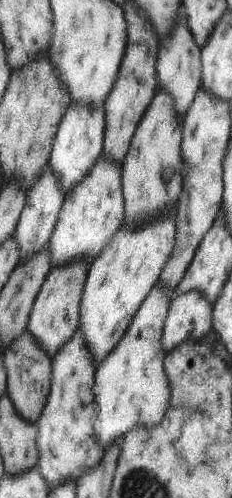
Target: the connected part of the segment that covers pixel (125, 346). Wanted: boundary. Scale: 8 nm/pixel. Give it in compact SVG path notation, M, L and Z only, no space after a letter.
M157 284L144 299L144 304L134 313L118 345L95 368L96 441L100 441L105 452L116 439L124 441L132 429L140 425L154 427L166 415L170 387L166 383L168 375L164 369L164 360L167 354L162 339L163 325L171 309L172 297L174 291Z

